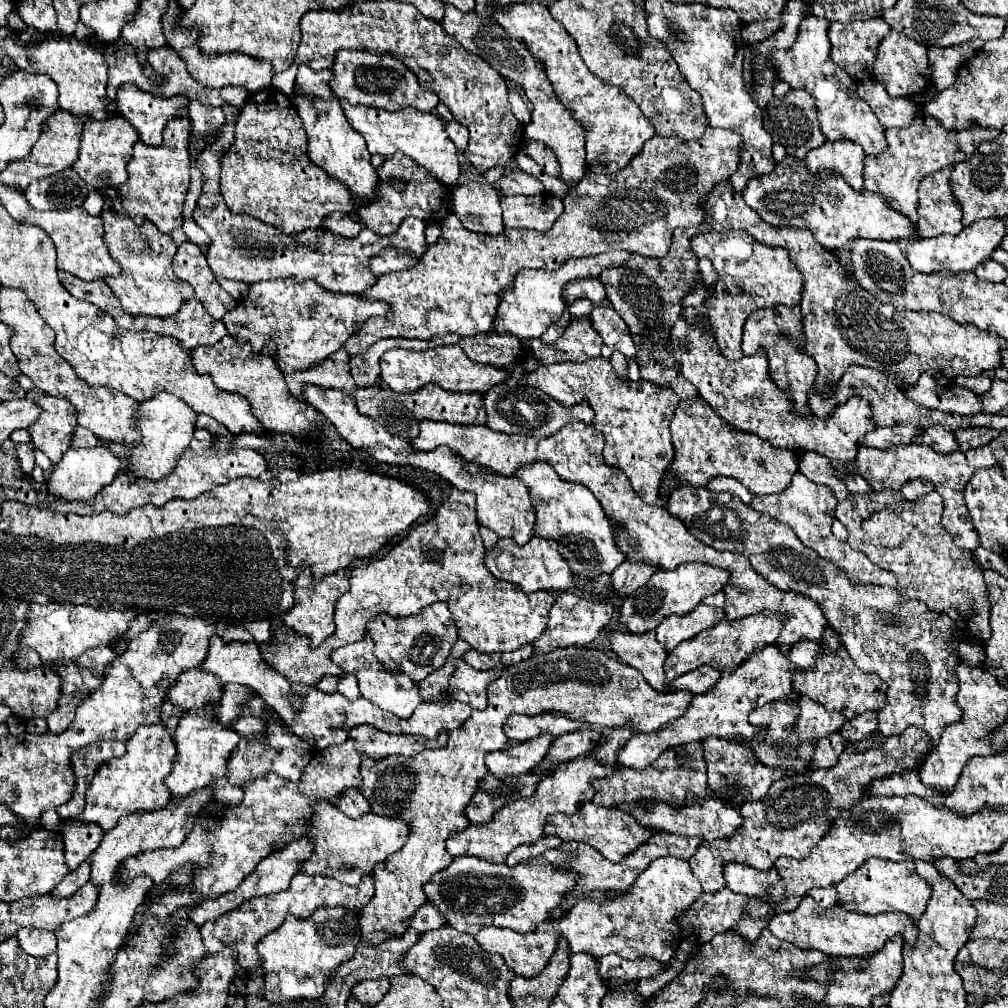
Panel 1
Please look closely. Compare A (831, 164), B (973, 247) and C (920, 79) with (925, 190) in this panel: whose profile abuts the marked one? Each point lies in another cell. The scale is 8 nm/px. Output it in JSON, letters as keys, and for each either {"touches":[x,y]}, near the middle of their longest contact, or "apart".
{"A":"apart","B":{"touches":[941,234]},"C":"apart"}

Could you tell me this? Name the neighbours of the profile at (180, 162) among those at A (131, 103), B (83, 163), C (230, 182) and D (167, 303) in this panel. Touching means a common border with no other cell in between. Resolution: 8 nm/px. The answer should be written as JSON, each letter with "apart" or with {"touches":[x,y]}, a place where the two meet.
{"A":{"touches":[161,136]},"B":{"touches":[126,164]},"C":"apart","D":{"touches":[134,221]}}

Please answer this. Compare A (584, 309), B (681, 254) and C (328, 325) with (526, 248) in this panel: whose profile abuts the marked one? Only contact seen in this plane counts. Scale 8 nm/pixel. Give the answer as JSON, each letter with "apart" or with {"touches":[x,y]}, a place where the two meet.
{"A":"apart","B":{"touches":[668,247]},"C":{"touches":[381,301]}}

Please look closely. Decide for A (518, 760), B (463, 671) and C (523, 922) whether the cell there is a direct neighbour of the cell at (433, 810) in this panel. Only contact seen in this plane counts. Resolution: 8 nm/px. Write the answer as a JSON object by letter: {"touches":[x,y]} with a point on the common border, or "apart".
{"A":{"touches":[489,752]},"B":{"touches":[486,693]},"C":{"touches":[430,879]}}

